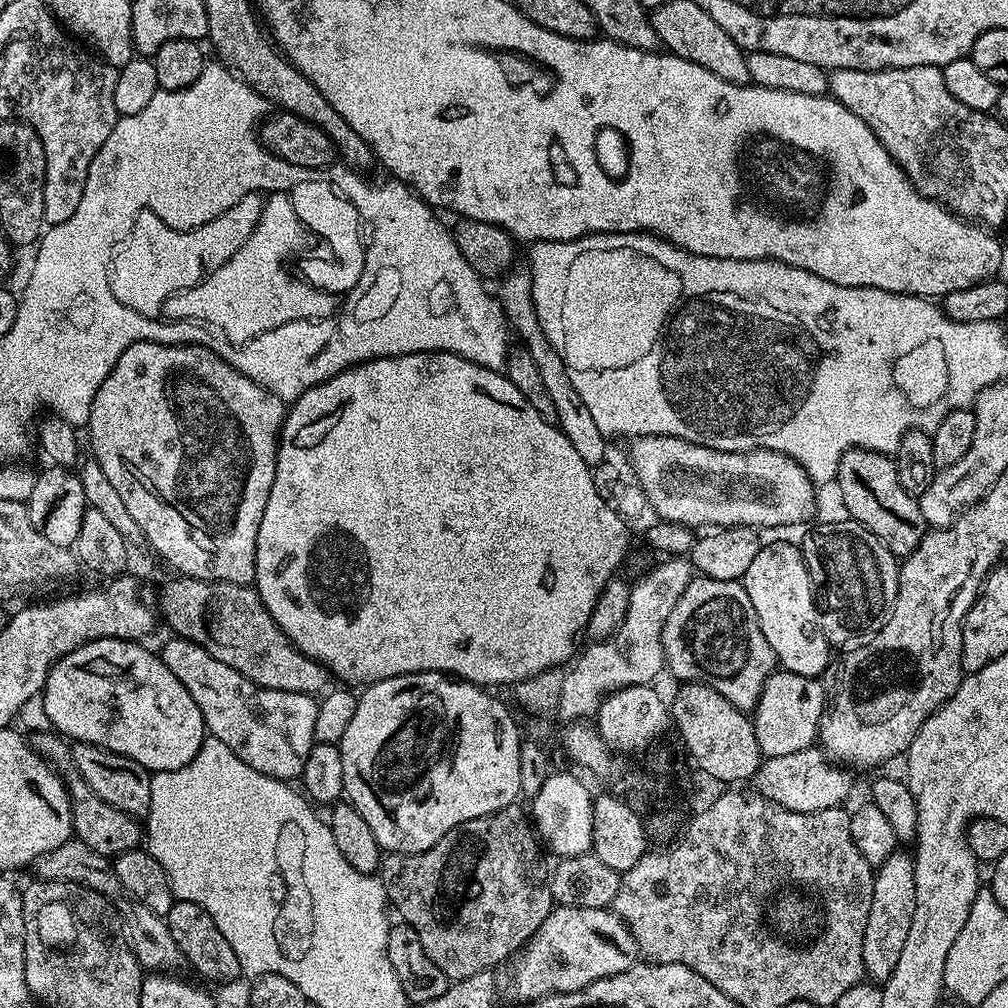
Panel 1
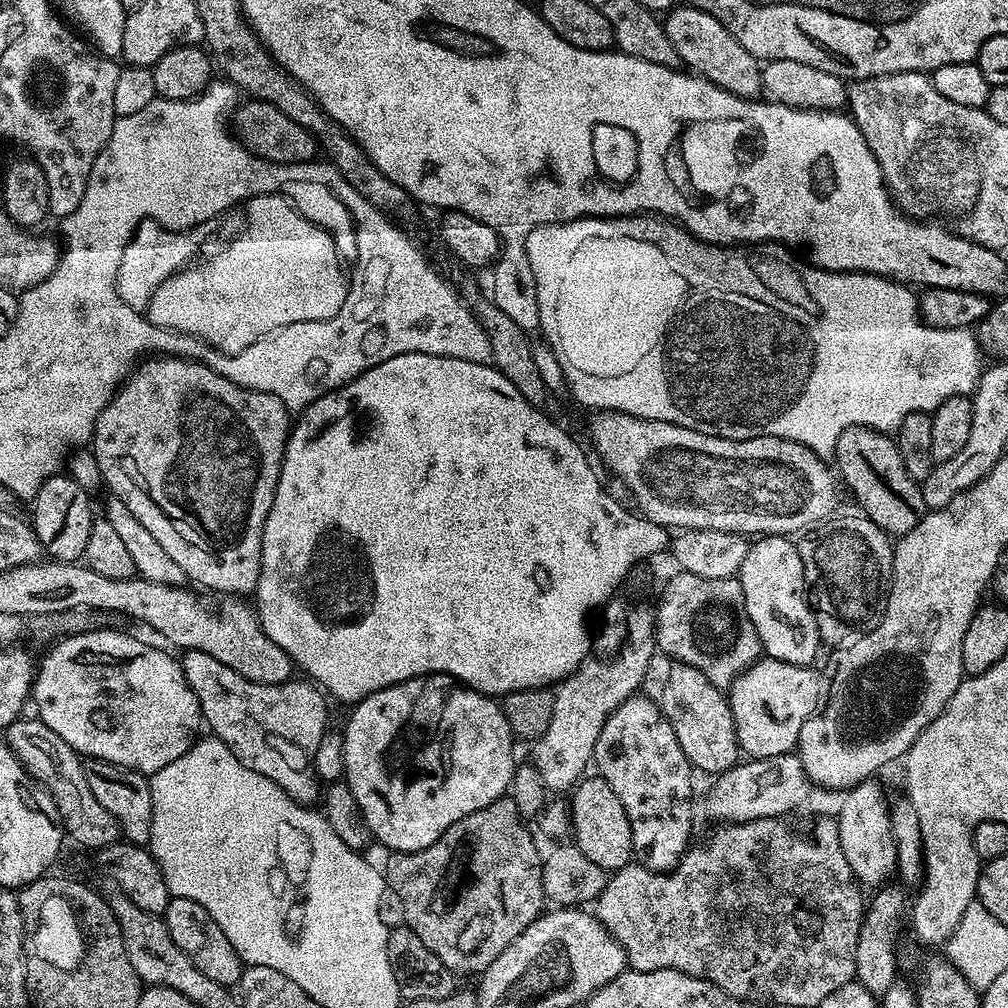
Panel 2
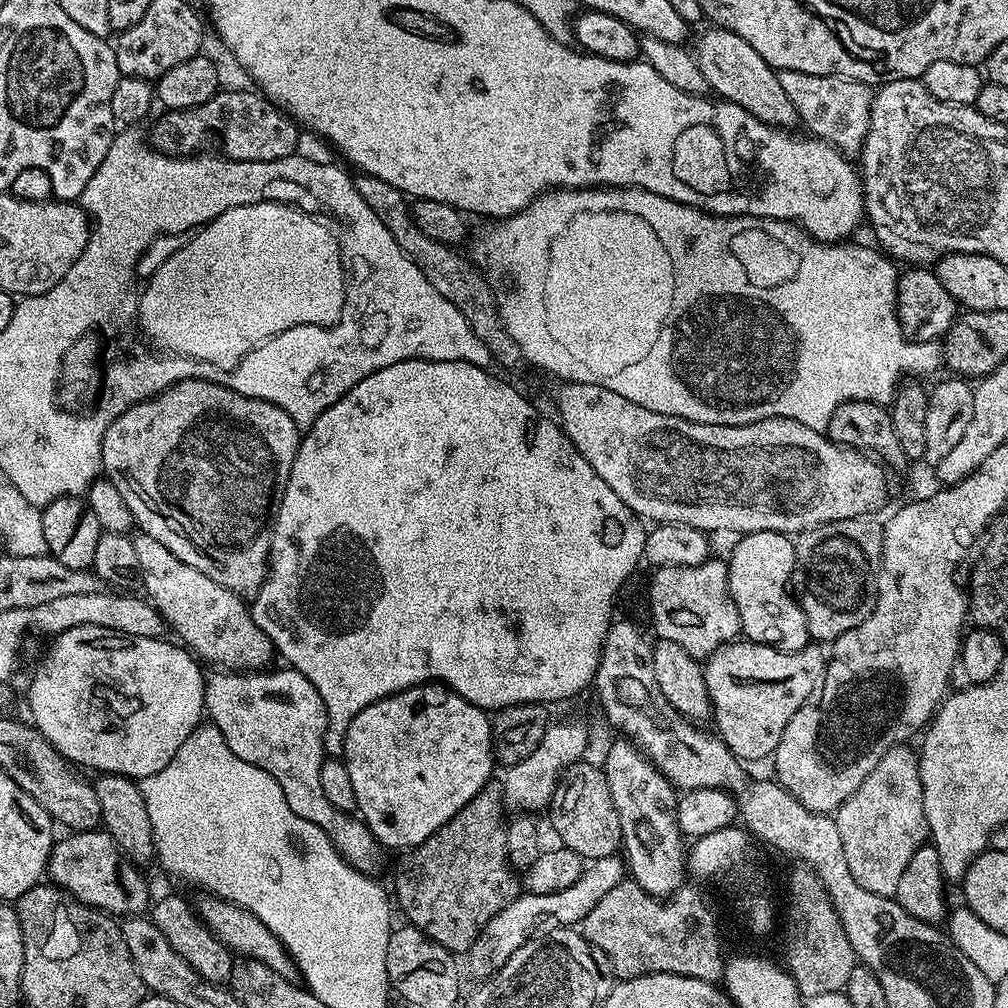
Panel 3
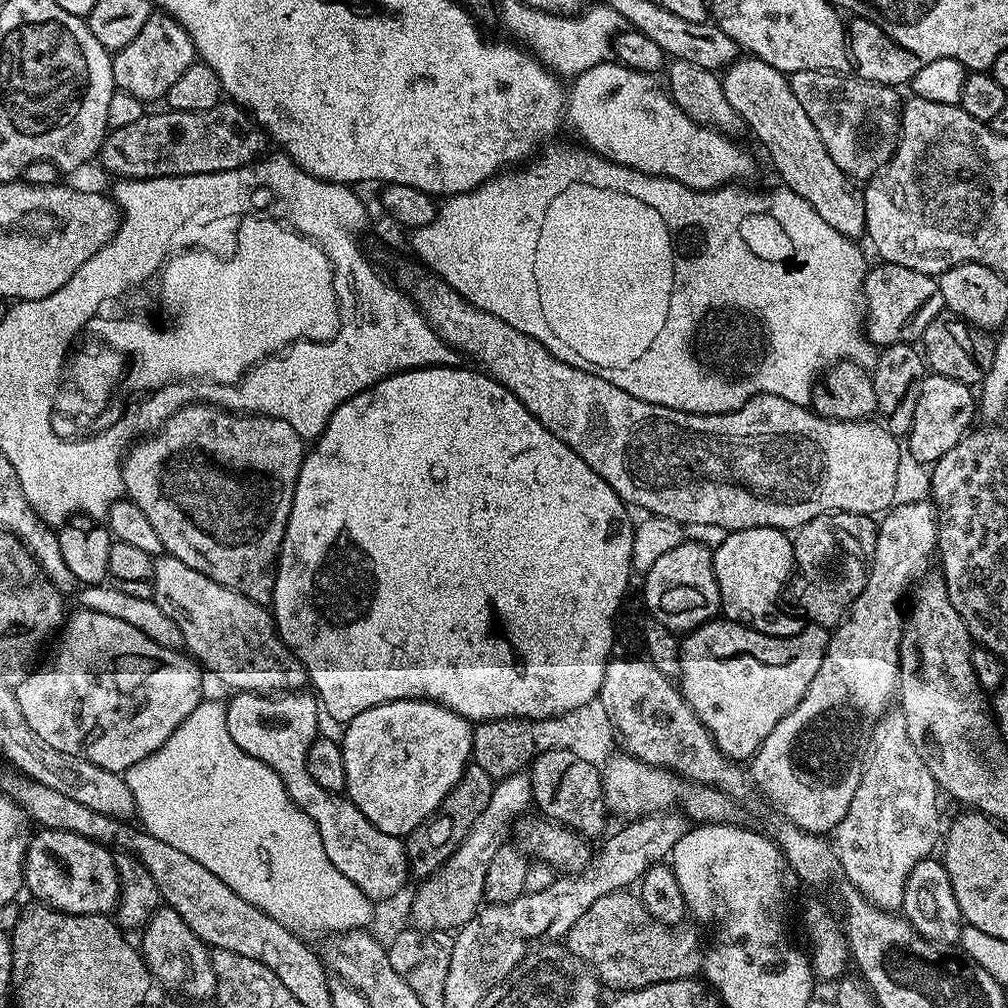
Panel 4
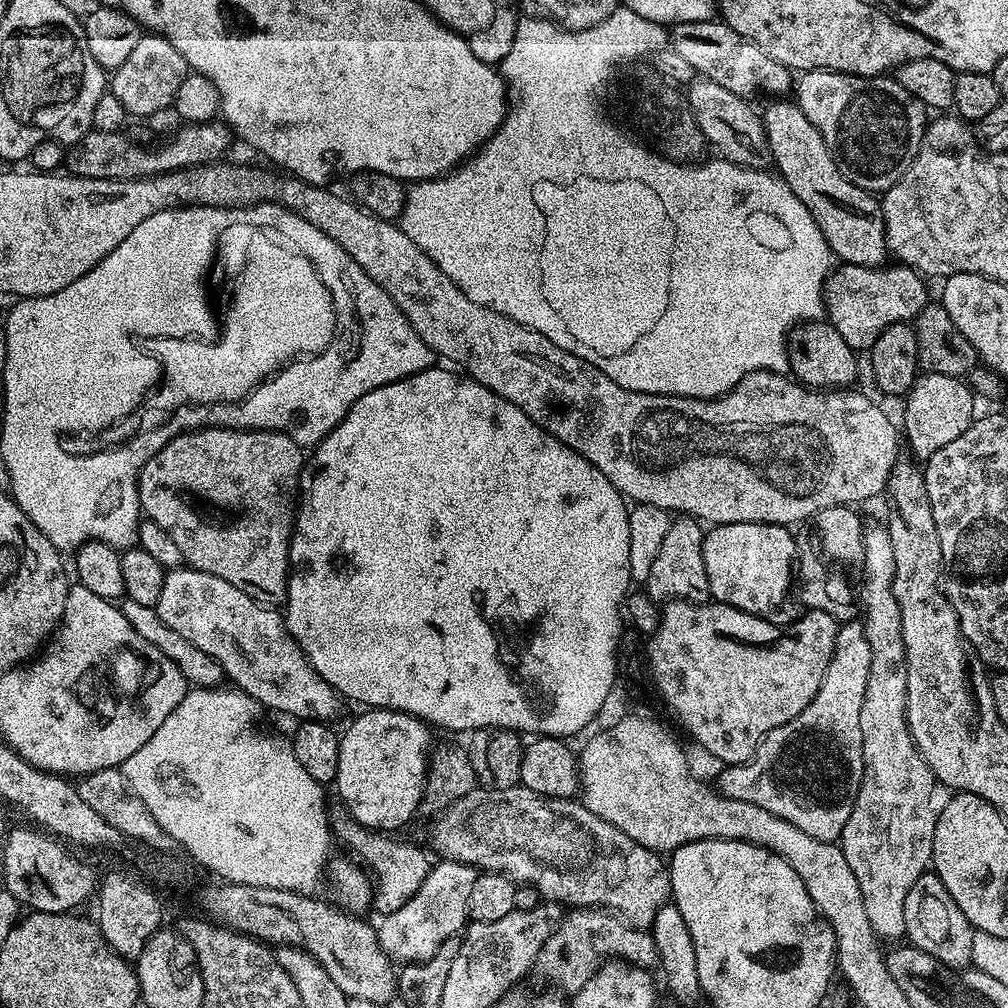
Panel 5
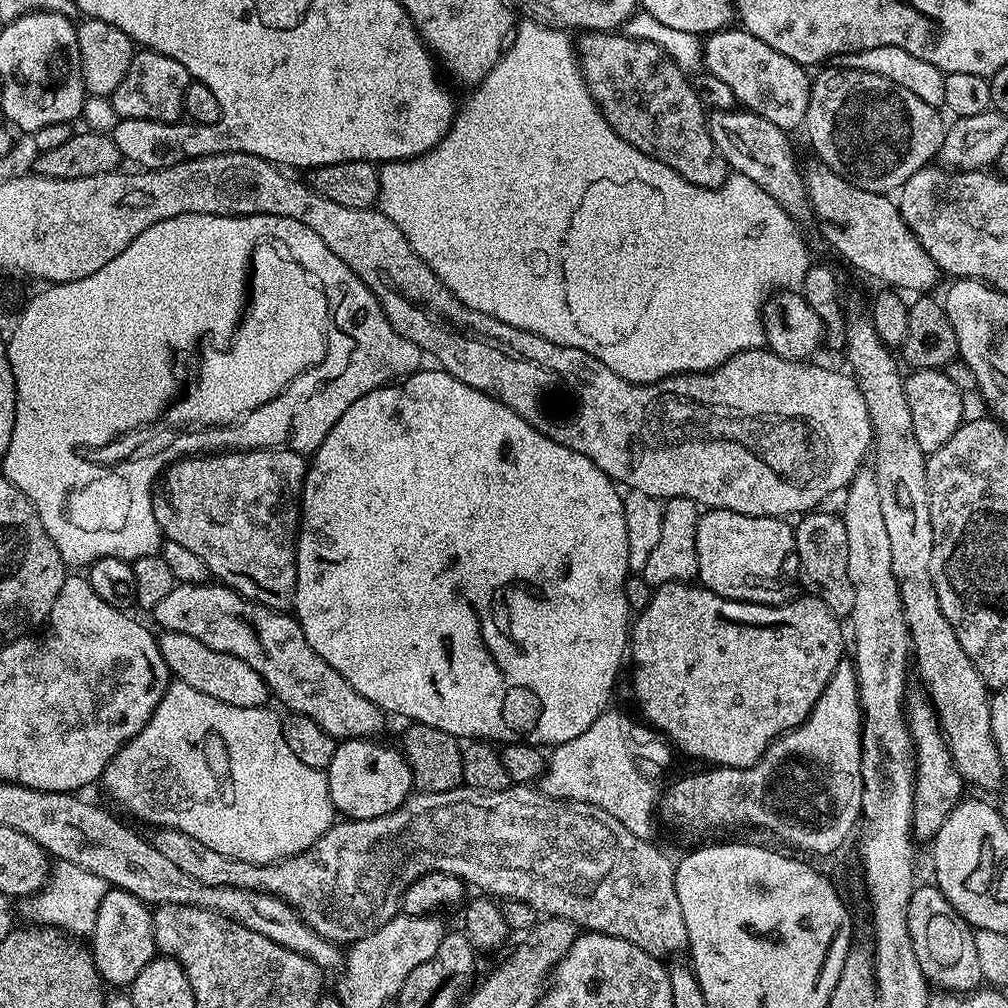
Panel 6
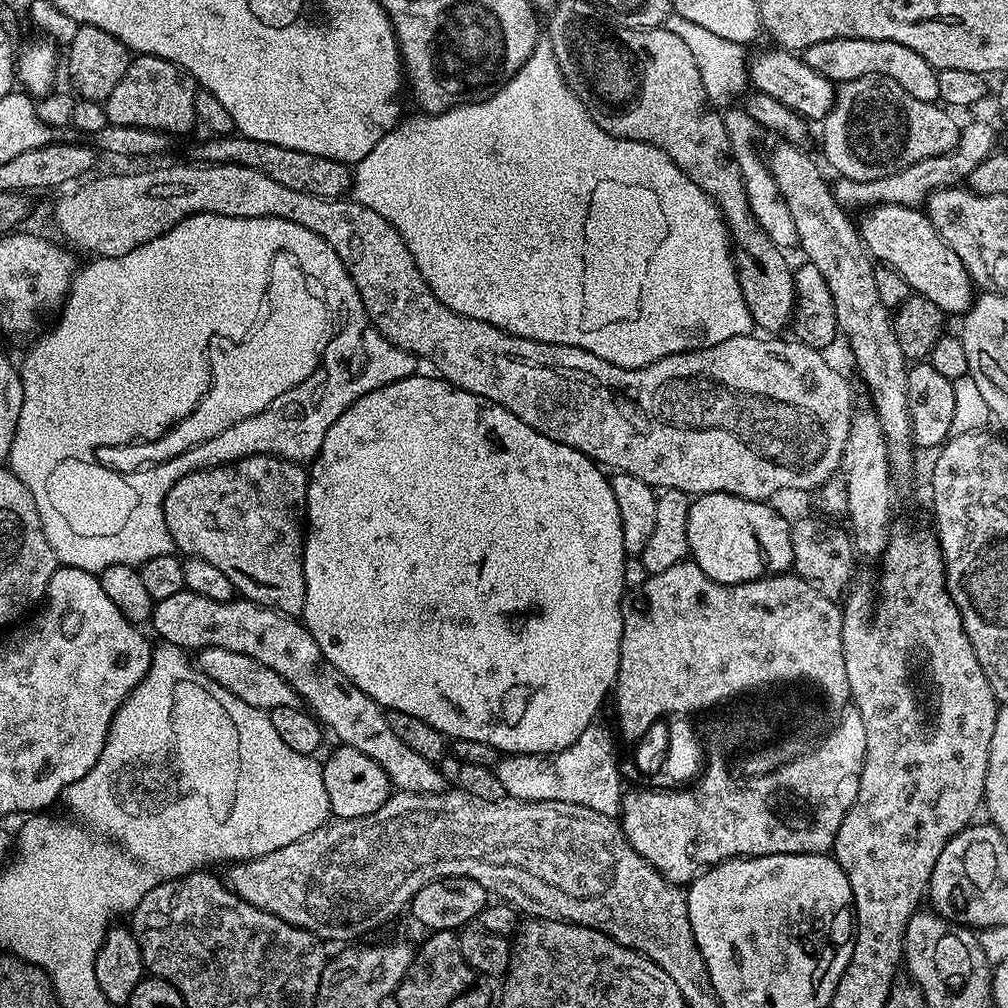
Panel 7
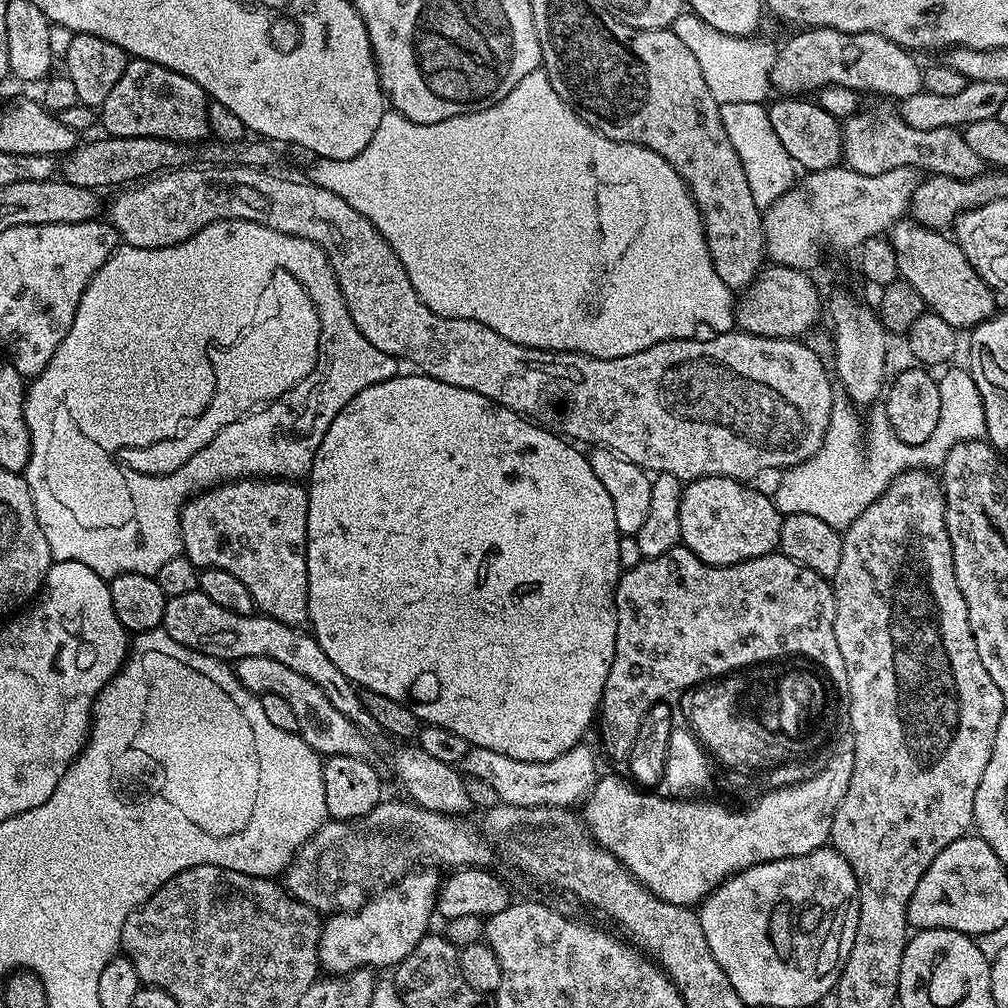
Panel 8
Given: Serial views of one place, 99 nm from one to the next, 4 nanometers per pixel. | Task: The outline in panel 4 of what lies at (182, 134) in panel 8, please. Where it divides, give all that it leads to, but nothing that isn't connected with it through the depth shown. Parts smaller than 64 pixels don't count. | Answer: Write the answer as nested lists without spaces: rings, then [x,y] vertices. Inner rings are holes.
[[[156,10],[150,18],[146,18],[146,26],[138,30],[137,36],[129,44],[115,49],[112,56],[114,82],[119,91],[134,94],[134,98],[139,100],[163,101],[170,86],[174,86],[180,75],[190,70],[197,60],[196,47],[190,34],[167,12]]]

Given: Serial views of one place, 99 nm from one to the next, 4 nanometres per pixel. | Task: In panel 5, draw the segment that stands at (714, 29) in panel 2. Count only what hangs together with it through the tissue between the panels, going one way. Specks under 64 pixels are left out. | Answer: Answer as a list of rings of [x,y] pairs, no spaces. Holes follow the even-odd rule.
[[[776,98],[762,108],[766,138],[775,171],[790,190],[810,210],[818,230],[826,238],[833,257],[846,264],[874,268],[885,263],[890,253],[884,237],[884,214],[882,204],[873,193],[854,186],[838,170],[822,134],[802,114],[800,105],[788,98]]]

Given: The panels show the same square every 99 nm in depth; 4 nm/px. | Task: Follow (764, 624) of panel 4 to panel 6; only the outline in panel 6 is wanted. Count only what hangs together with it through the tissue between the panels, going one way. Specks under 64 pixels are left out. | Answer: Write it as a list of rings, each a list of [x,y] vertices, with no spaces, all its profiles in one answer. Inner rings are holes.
[[[721,508],[701,511],[696,539],[699,583],[722,598],[755,604],[785,603],[786,595],[784,596],[784,584],[780,581],[780,571],[783,570],[788,556],[790,560],[796,546],[793,525],[788,523],[787,519],[778,516],[751,516]]]

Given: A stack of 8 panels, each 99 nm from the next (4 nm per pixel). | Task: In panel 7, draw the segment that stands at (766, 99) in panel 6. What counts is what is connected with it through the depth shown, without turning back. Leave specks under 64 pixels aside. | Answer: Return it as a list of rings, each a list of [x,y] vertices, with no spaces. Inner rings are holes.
[[[772,46],[769,52],[760,52],[756,57],[751,57],[747,65],[747,79],[755,91],[768,94],[808,122],[823,121],[836,97],[837,85],[833,81],[814,71],[797,53],[779,46]]]

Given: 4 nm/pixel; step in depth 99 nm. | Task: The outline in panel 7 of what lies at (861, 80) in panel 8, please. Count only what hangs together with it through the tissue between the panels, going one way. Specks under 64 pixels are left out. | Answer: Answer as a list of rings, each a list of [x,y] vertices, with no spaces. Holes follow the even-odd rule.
[[[842,38],[814,42],[814,46],[804,49],[802,59],[818,74],[833,82],[843,82],[854,78],[881,76],[890,78],[914,98],[931,104],[939,101],[937,69],[933,68],[922,54],[914,54],[910,46],[902,46],[889,40],[867,40],[866,38]]]

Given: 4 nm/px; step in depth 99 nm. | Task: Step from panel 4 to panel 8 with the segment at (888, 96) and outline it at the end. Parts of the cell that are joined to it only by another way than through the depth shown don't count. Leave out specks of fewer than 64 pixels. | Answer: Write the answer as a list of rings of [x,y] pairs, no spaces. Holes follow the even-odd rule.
[[[895,111],[867,112],[849,116],[842,124],[842,160],[847,167],[853,168],[858,174],[886,174],[886,170],[894,170],[898,166],[915,168],[924,174],[949,176],[959,180],[969,180],[981,175],[986,165],[974,150],[970,150],[965,133],[955,128],[942,128],[932,130],[916,130],[908,126]]]

